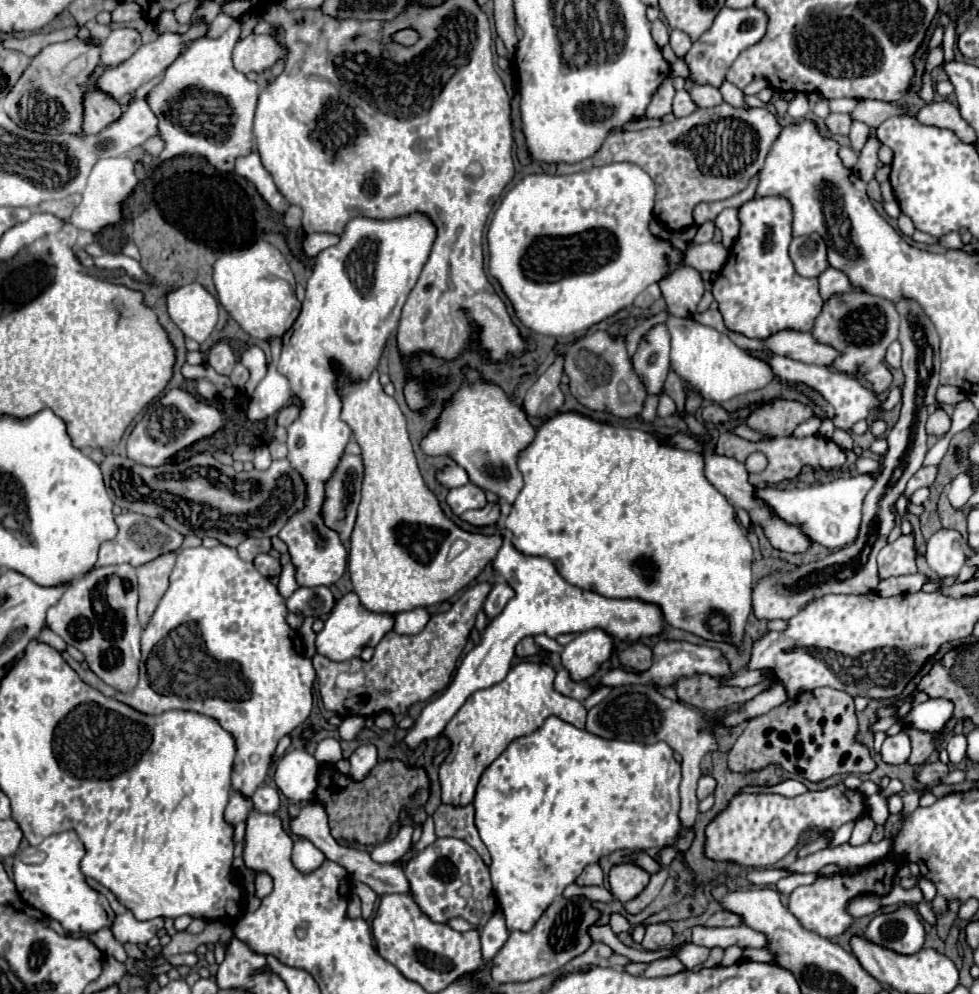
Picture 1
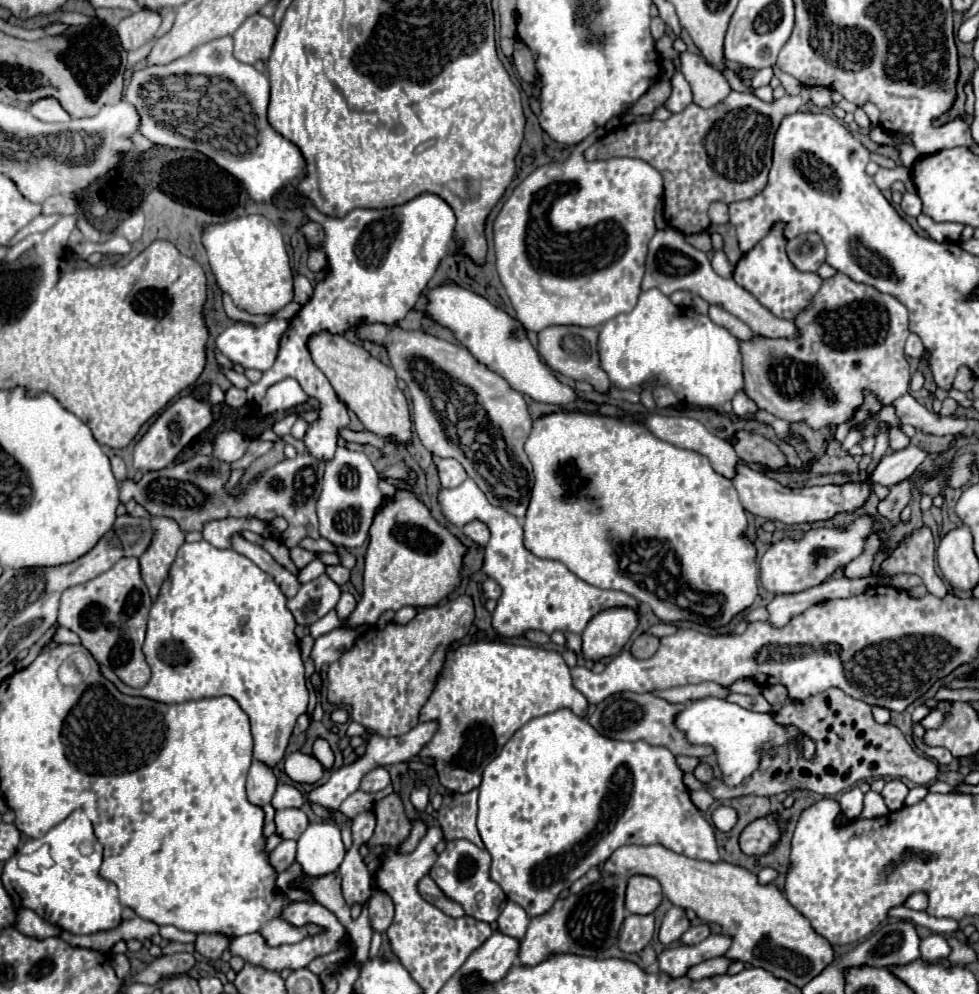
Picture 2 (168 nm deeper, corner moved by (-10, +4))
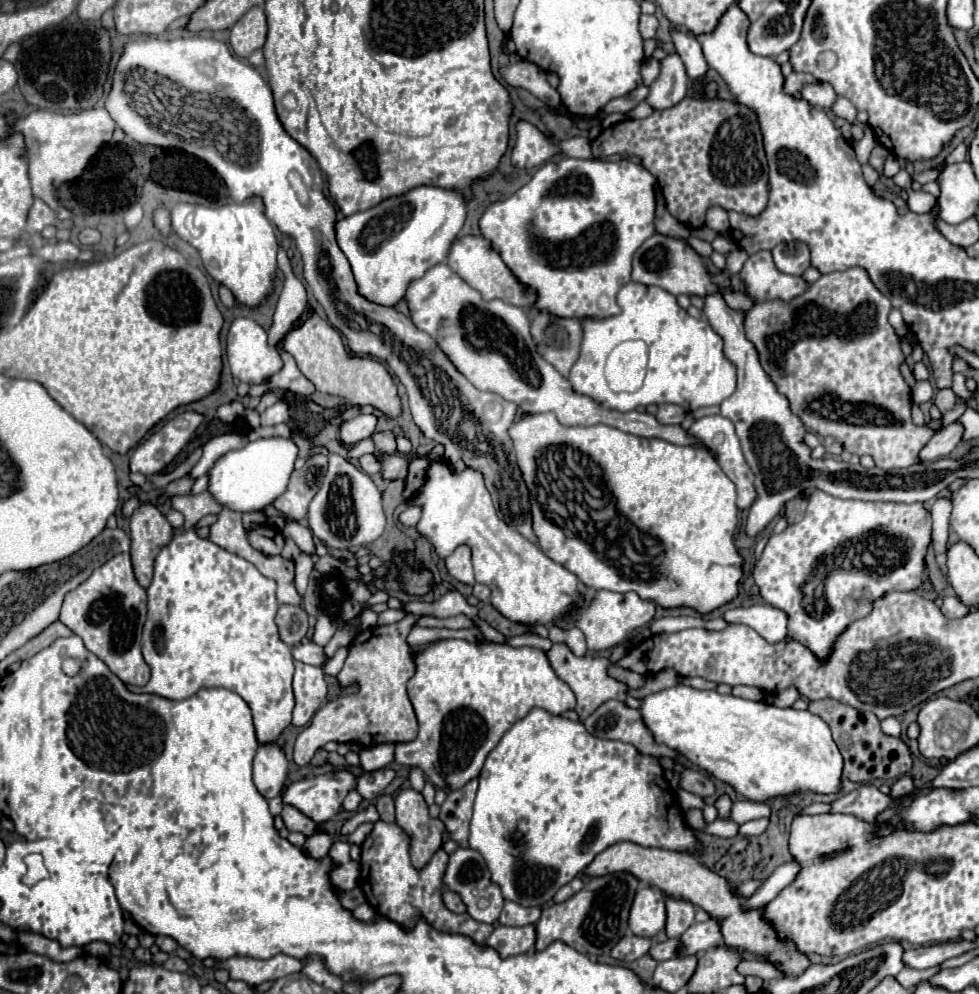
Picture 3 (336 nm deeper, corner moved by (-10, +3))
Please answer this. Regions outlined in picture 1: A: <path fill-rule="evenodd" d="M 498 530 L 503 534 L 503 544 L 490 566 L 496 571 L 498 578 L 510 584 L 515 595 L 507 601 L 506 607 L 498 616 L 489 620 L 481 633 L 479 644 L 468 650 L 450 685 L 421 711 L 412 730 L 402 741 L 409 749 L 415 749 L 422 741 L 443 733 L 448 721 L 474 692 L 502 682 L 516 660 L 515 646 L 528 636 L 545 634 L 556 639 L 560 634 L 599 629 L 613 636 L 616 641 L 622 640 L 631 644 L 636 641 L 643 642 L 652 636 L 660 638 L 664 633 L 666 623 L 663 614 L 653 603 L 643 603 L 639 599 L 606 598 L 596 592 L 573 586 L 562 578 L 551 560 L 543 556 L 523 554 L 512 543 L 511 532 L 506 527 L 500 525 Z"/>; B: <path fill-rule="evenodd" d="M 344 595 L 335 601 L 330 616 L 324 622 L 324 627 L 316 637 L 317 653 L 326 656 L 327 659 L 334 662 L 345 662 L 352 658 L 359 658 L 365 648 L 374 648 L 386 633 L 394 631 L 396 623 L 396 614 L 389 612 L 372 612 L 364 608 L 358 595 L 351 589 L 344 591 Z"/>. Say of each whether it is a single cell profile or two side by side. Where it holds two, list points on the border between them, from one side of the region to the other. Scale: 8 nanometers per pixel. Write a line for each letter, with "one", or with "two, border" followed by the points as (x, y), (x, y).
A: one
B: one

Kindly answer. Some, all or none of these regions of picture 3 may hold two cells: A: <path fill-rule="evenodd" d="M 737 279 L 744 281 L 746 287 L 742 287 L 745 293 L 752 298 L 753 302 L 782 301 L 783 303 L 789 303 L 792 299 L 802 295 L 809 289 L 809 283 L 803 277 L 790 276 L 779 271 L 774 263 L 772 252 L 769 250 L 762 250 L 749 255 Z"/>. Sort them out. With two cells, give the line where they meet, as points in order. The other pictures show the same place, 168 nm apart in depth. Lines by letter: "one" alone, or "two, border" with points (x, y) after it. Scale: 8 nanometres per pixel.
A: one

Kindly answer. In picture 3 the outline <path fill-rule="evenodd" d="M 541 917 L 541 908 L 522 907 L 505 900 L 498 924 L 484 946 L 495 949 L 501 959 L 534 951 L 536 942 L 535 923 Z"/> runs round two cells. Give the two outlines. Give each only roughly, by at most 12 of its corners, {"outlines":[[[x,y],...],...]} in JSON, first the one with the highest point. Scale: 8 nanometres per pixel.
{"outlines":[[[505,900],[497,922],[524,927],[537,923],[541,908]],[[498,923],[484,946],[501,959],[533,952],[535,924]]]}

